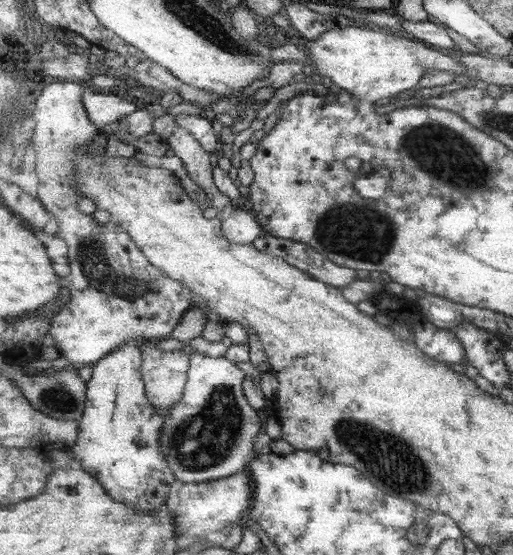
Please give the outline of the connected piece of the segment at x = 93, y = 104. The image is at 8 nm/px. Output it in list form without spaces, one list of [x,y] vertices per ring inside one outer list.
[[[89,84],[82,87],[84,87],[82,105],[86,107],[86,115],[97,129],[118,121],[134,110],[131,99],[123,97],[119,92],[117,95],[102,95],[93,93]]]

